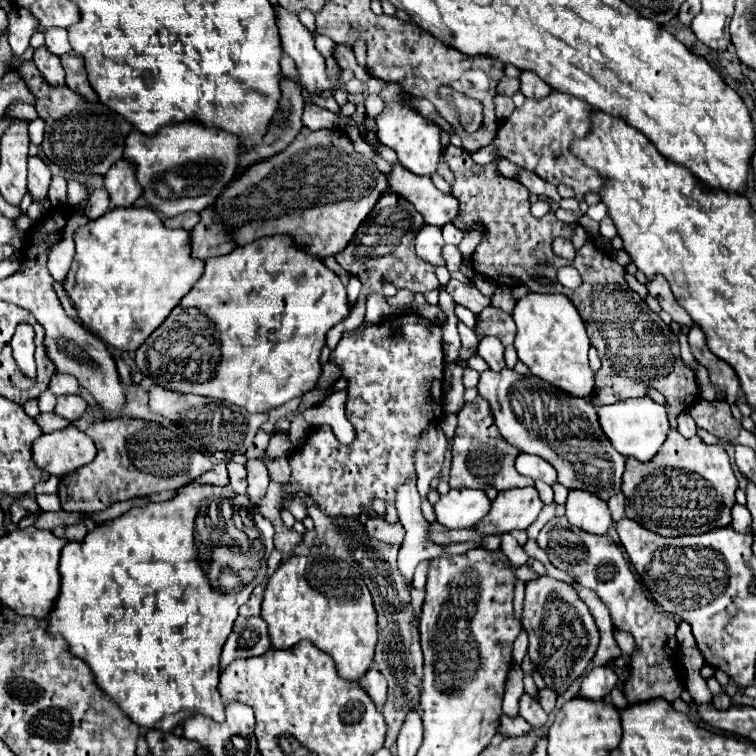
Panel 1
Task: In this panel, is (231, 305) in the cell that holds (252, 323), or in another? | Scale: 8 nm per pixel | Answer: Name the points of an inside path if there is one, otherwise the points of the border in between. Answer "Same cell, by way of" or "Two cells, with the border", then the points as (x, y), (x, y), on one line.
Same cell, by way of (239, 316)

